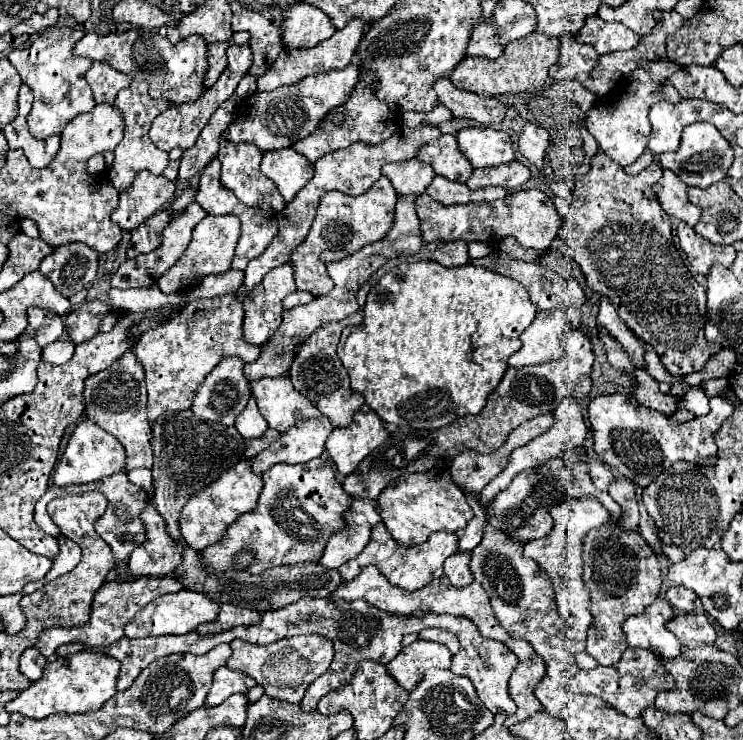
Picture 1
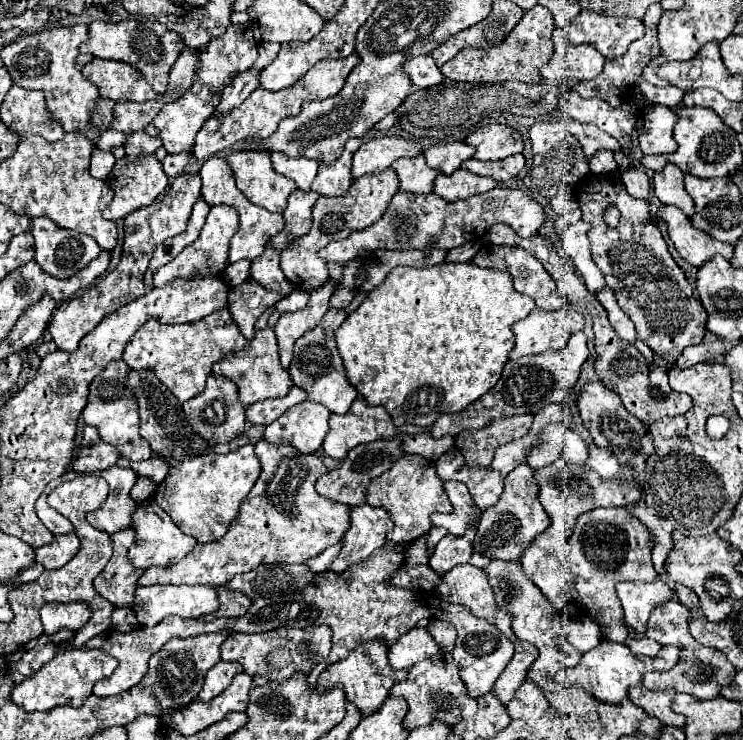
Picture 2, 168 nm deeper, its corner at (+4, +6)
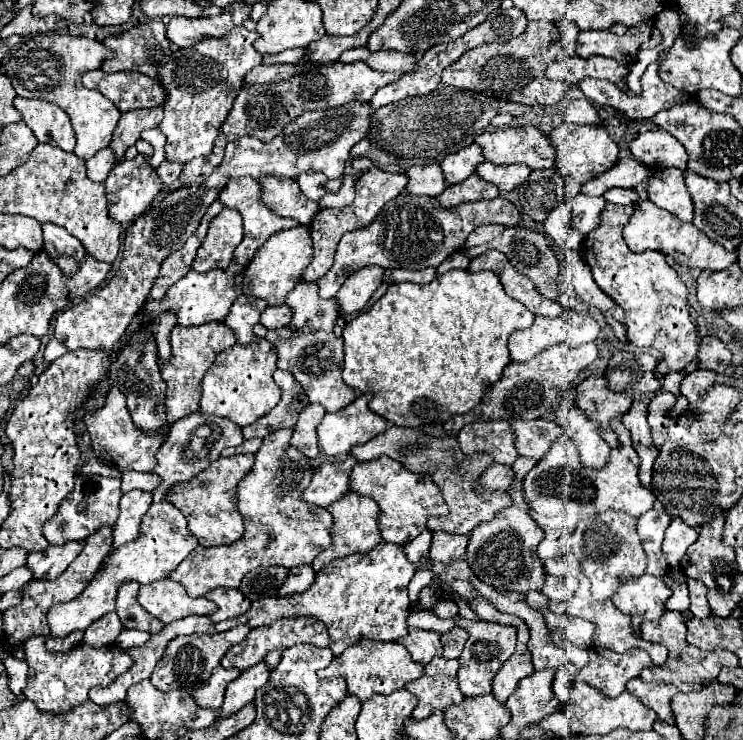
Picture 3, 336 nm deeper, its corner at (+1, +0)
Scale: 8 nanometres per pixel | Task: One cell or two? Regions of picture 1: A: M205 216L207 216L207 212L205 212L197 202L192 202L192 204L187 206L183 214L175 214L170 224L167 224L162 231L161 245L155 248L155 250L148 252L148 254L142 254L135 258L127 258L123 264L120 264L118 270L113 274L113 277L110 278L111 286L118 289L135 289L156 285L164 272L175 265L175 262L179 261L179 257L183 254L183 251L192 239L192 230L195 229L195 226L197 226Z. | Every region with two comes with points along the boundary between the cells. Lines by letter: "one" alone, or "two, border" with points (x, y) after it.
A: one

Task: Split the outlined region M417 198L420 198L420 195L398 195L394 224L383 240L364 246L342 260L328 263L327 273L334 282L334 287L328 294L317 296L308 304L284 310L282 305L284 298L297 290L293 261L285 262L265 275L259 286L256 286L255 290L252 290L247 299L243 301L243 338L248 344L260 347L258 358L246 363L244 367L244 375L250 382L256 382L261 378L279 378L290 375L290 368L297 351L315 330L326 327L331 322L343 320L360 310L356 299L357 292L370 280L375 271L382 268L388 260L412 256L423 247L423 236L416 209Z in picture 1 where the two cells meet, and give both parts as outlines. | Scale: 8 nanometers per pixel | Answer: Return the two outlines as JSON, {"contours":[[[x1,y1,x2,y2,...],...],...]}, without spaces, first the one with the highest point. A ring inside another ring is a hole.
{"contours":[[[398,195,394,224,383,240,364,246,361,250,347,255,342,260,328,263,327,273,334,282,334,287,328,294,317,296,308,304,283,311,281,326,277,328,277,331,267,343,261,345,258,358,245,364,244,375,250,382,256,382,261,378,279,378,280,376,290,375,290,368,297,351,315,330,326,327,331,322,343,320,343,318,347,318,347,316,351,316,351,314,360,310,356,299,357,292,370,280,375,271,382,268,388,260,412,256,423,247,423,236,416,209,417,198,420,198,420,195]],[[293,261,285,262,281,266,270,270,265,275,259,286,252,290,251,294,248,295,247,299,244,299,244,319,243,319,243,338,248,344,252,346,261,347,272,338,277,331,277,328,281,326,283,316,283,305,282,302,288,294,297,290,295,282,295,266]]]}

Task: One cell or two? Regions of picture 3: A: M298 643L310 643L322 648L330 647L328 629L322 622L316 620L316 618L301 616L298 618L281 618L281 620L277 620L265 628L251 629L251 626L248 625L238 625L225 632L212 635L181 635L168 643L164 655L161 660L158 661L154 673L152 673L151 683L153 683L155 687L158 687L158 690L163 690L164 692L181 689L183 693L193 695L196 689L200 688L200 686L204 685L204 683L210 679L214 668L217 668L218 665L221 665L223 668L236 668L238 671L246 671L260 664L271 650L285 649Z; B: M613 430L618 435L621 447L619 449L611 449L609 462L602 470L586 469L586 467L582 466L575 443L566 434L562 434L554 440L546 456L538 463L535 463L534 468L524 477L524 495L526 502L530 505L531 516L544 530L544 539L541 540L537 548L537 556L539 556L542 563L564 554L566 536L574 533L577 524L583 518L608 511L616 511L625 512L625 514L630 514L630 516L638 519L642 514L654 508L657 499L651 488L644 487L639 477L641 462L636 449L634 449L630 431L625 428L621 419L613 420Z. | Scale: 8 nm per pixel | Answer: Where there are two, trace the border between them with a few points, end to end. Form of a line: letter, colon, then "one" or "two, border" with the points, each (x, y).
A: two, border (250, 628), (249, 632), (240, 641), (234, 643), (223, 654), (220, 659), (221, 664)
B: one

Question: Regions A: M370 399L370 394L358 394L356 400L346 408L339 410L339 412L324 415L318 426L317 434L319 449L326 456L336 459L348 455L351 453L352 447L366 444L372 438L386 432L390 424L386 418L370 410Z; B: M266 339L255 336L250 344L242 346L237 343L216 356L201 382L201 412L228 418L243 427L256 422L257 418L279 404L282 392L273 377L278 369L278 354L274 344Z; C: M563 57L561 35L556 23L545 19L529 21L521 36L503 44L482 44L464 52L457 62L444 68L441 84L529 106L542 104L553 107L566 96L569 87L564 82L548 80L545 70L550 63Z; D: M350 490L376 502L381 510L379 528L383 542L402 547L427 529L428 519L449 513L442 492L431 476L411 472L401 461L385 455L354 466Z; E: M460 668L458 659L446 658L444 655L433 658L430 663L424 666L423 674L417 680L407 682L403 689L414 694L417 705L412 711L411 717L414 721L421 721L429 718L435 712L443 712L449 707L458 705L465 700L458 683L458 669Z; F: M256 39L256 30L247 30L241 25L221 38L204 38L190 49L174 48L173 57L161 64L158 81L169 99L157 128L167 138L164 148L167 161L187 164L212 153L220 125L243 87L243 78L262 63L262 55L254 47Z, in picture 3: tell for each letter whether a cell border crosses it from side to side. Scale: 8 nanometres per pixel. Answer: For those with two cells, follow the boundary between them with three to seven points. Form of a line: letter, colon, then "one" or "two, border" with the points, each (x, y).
A: one
B: one
C: one
D: one
E: one
F: one

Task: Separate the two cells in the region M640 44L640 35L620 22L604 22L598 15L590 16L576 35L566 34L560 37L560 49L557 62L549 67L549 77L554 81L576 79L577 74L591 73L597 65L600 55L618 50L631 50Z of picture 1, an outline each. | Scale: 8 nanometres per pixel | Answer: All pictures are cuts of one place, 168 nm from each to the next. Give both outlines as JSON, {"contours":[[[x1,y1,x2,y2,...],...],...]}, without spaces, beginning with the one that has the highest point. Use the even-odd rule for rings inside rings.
{"contours":[[[598,15,590,16,576,34,578,42,593,46,599,55,618,50,631,50,640,44,640,35,620,22,604,22]],[[576,35,560,37,557,62,549,67,549,77,554,81,576,79,577,74,591,73,600,55,593,46,578,42]]]}

